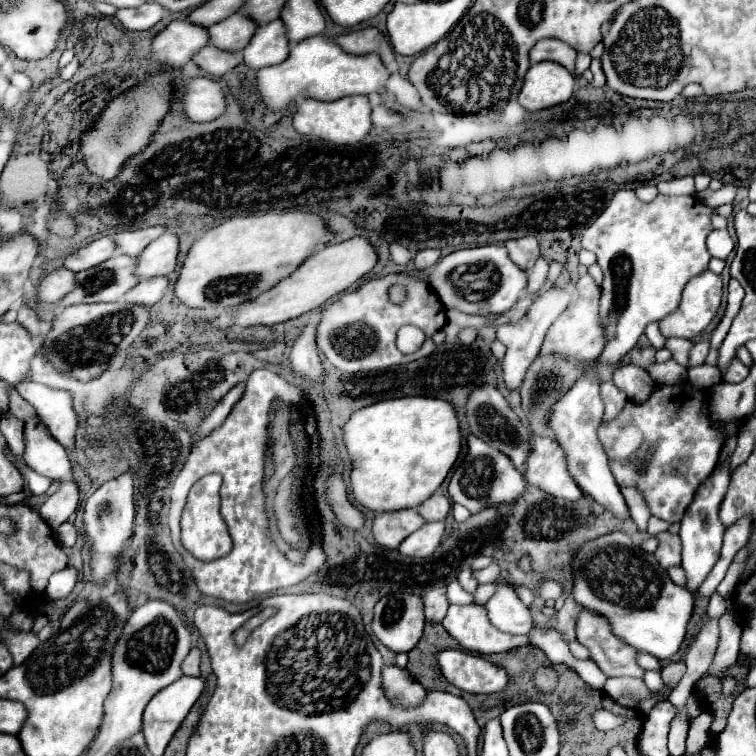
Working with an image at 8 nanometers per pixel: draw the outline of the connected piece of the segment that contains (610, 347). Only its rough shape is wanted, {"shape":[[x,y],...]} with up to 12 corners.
{"shape":[[614,193],[582,247],[606,269],[596,363],[618,365],[708,269],[698,197]]}

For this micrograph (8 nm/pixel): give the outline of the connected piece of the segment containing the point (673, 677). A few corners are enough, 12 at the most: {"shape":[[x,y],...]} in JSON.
{"shape":[[670,661],[662,669],[662,679],[670,687],[682,679],[682,661]]}

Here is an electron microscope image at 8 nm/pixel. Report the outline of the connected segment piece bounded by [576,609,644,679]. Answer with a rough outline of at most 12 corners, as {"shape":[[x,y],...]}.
{"shape":[[582,609],[576,639],[608,677],[644,677],[638,651]]}

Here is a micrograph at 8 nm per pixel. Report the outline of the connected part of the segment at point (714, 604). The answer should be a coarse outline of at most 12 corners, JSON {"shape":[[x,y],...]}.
{"shape":[[714,595],[709,599],[708,617],[718,619],[726,609],[726,599]]}

